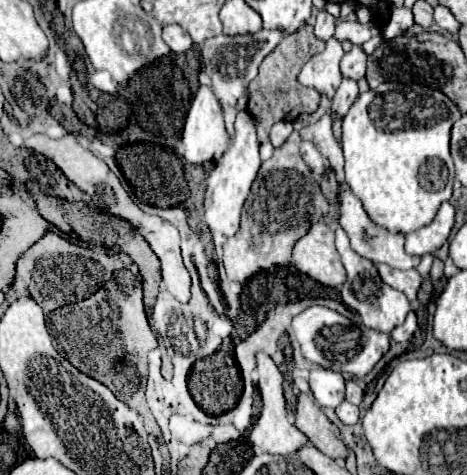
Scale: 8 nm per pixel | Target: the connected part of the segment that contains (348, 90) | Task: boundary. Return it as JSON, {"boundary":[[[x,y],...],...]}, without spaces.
{"boundary":[[[344,79],[340,83],[334,99],[332,99],[332,121],[342,119],[348,113],[350,105],[356,101],[356,97],[358,97],[358,85],[356,85],[356,81]]]}

